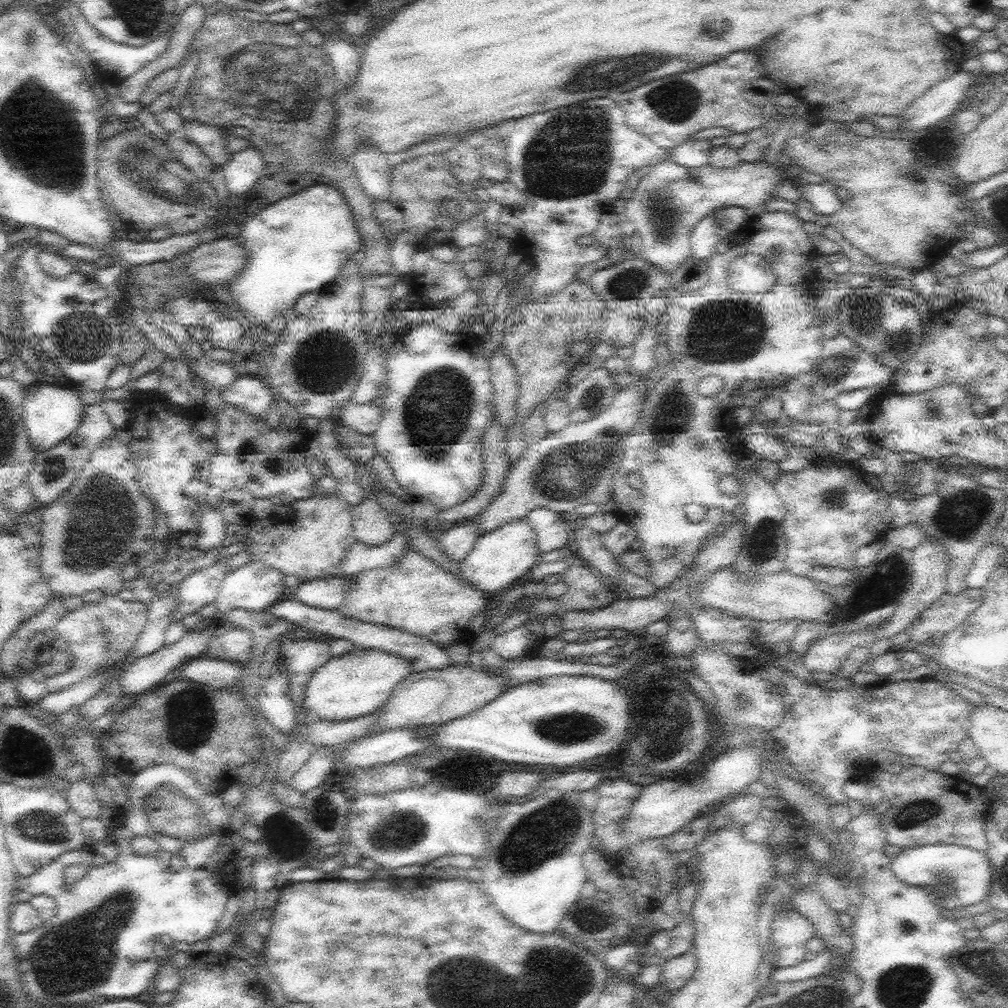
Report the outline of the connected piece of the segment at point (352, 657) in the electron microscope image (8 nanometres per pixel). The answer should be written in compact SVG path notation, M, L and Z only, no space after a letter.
M355 650L347 652L339 658L331 658L323 664L307 682L303 692L303 710L313 720L329 720L329 722L343 722L343 720L357 720L361 716L377 712L395 686L411 674L411 664L395 654L383 650Z

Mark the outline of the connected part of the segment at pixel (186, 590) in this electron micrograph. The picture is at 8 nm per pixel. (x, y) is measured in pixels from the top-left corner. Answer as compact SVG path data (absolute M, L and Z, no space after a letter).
M225 558L225 562L217 560L213 566L189 574L179 584L179 606L173 612L171 620L187 618L189 614L199 612L205 604L215 602L217 590L219 590L221 582L223 582L223 576L229 572L227 560L229 558Z

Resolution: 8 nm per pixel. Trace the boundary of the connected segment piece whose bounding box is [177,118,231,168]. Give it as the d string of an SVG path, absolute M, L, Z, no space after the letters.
M195 118L193 120L183 120L183 124L177 132L177 136L181 136L181 140L185 140L187 144L191 142L199 150L203 150L213 160L213 164L217 168L231 160L231 154L225 150L223 134L225 132L221 128L217 128L213 124L201 124Z

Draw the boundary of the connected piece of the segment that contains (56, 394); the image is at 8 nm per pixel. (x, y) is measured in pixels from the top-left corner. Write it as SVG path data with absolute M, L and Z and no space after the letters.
M35 380L33 384L29 384L25 388L21 416L23 416L23 424L25 424L25 432L27 432L27 440L29 440L31 448L37 454L41 454L41 452L55 448L63 440L67 440L67 436L71 436L79 428L79 422L83 420L81 418L83 408L85 408L85 404L81 404L79 392L69 390L69 388L61 388L59 382L41 384Z

